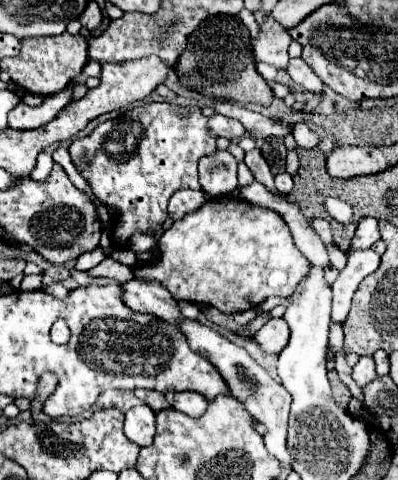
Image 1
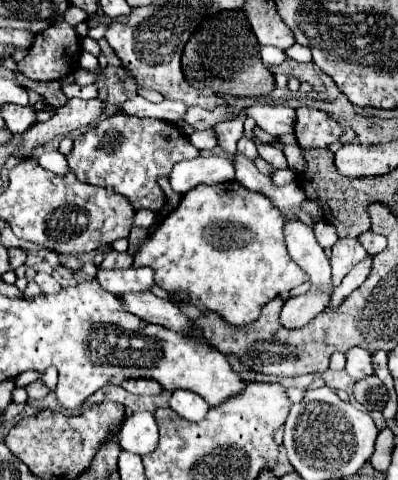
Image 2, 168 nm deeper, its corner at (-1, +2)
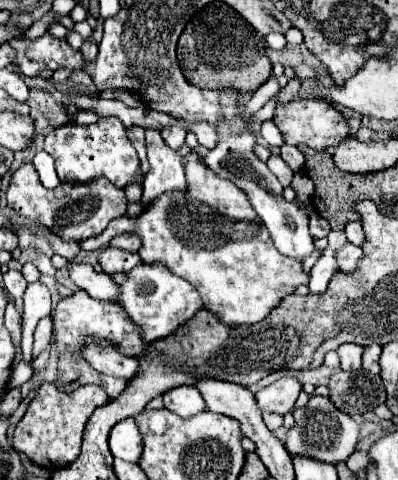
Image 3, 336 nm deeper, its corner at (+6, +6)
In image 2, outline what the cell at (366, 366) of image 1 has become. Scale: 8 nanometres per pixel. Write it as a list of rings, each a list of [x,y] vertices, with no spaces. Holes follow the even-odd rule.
[[[354,347],[352,351],[346,353],[346,373],[358,381],[358,379],[364,379],[368,375],[372,375],[372,363],[370,363],[370,353],[360,349],[360,347]]]

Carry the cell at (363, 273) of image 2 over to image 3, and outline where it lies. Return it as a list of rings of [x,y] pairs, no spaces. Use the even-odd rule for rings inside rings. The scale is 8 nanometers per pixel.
[[[347,243],[347,245],[337,253],[339,269],[341,269],[343,273],[353,273],[357,261],[361,261],[361,255],[363,255],[363,249],[361,249],[361,247],[355,247],[355,245]]]

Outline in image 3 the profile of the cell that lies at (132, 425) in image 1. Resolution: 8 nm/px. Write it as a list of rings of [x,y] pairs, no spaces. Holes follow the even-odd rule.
[[[133,417],[119,421],[111,433],[109,433],[109,447],[113,457],[119,457],[123,461],[137,463],[143,453],[143,439],[141,431],[137,429],[137,423]]]

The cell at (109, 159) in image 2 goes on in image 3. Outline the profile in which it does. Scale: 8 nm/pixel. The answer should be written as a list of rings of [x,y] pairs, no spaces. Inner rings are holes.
[[[115,117],[99,119],[93,125],[63,125],[45,137],[45,151],[55,159],[57,175],[61,181],[89,183],[95,177],[107,177],[117,187],[143,181],[139,155],[127,137],[125,125]]]

